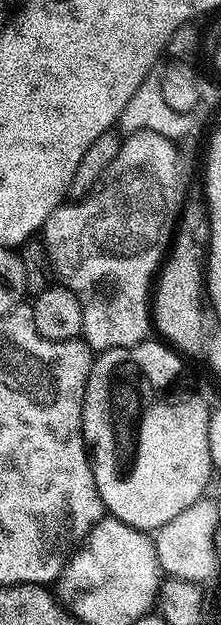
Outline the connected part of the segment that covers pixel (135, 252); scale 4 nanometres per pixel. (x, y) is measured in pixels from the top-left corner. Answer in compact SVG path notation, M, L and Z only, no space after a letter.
M135 132L126 135L121 141L119 154L107 166L107 170L97 179L97 185L87 195L74 199L72 202L62 202L47 218L43 229L45 252L49 255L49 267L52 275L65 287L71 289L75 298L79 298L79 306L82 310L83 326L81 336L94 353L100 354L112 348L130 348L140 344L151 332L151 285L168 253L169 245L173 239L173 233L181 214L181 205L187 199L187 191L181 185L181 164L177 161L178 145L172 140L163 138L163 134L154 132Z

